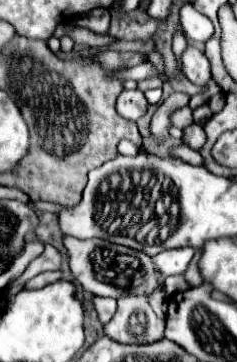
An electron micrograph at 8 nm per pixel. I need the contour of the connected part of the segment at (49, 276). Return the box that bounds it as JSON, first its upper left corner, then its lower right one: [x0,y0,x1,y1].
[25,271,63,289]

